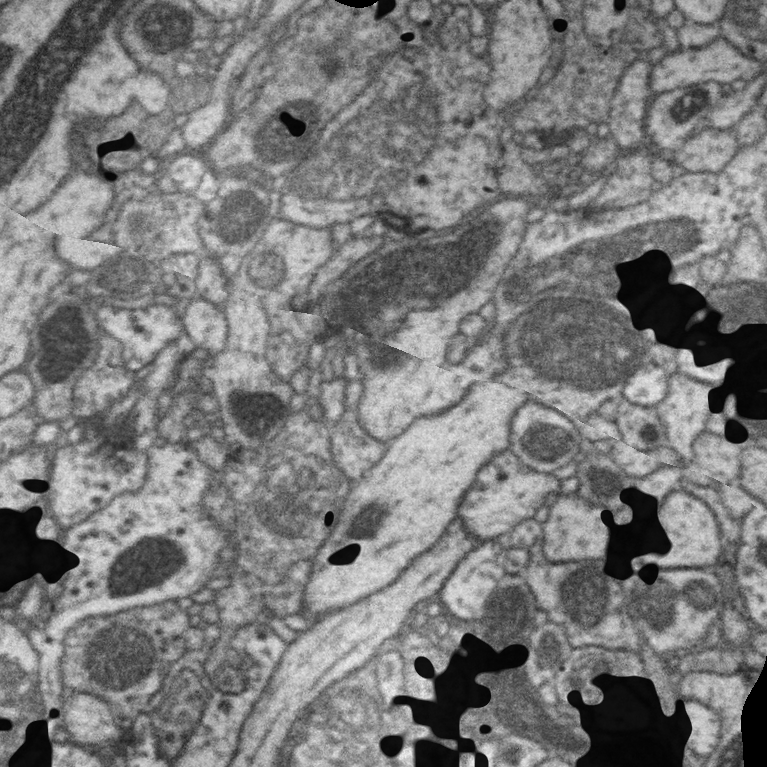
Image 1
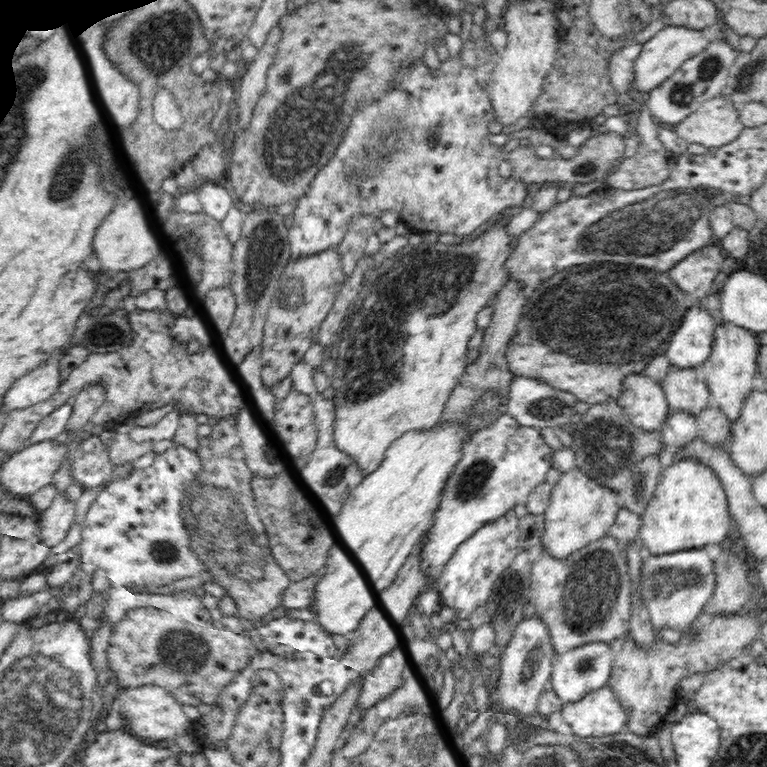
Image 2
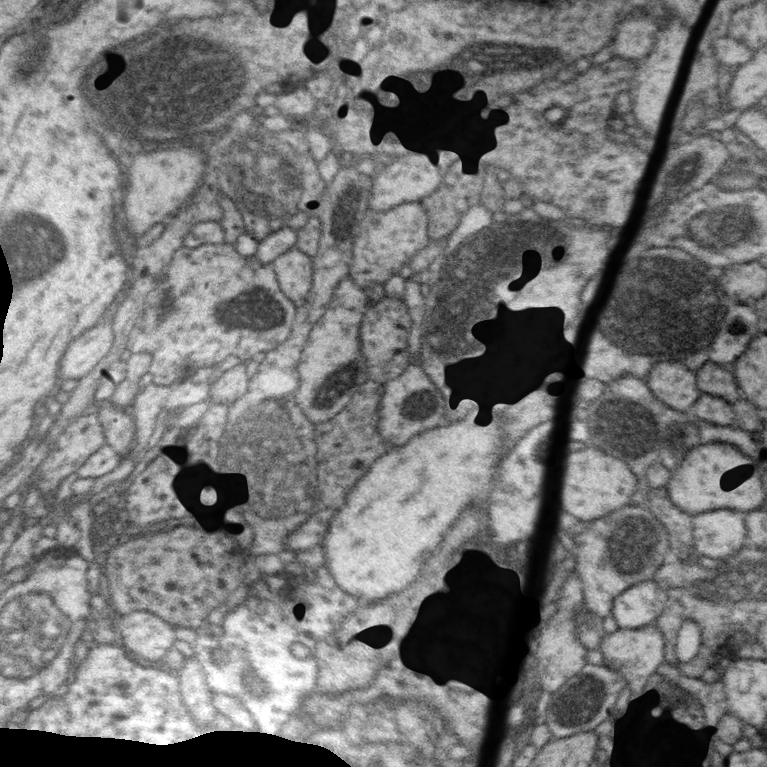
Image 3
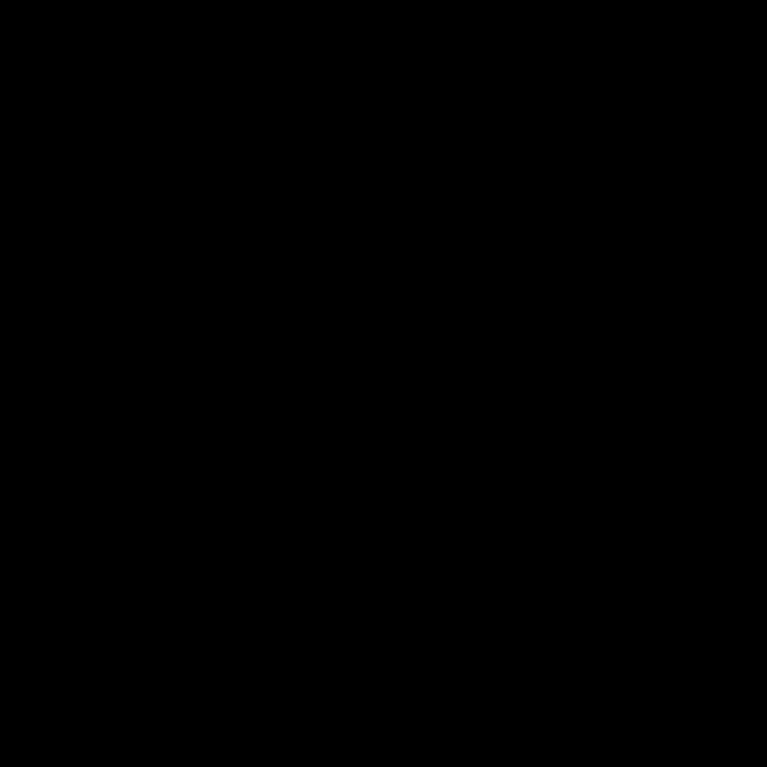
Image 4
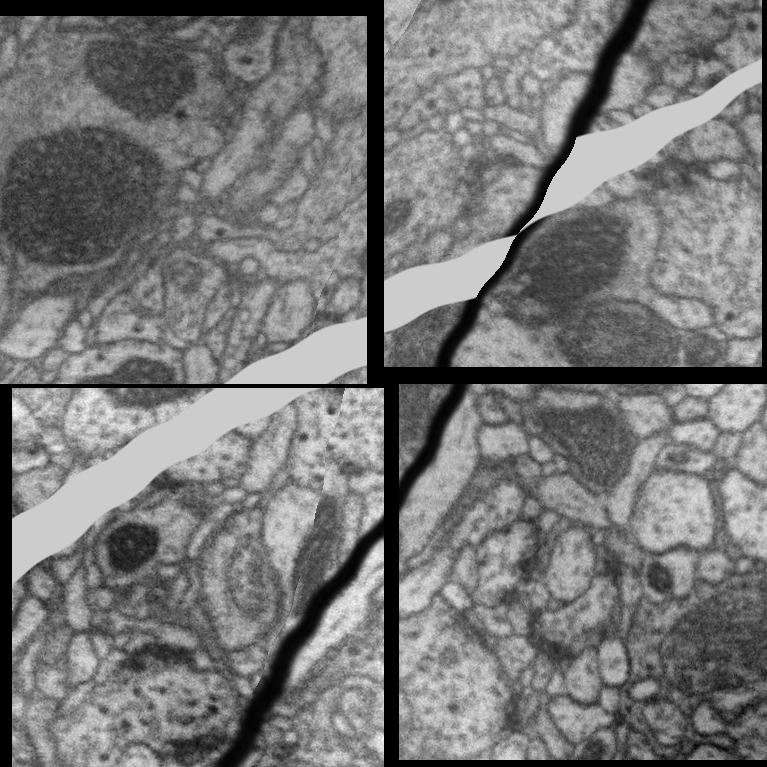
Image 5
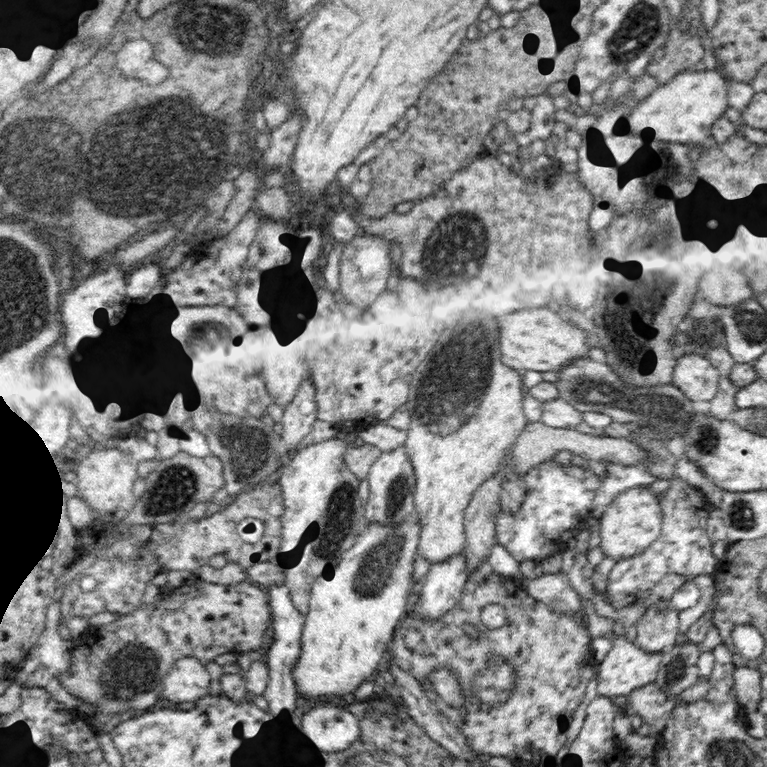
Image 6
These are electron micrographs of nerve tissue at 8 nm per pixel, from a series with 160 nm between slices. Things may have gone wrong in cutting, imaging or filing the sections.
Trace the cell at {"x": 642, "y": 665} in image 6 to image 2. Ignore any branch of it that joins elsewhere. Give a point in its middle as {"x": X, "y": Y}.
{"x": 601, "y": 715}

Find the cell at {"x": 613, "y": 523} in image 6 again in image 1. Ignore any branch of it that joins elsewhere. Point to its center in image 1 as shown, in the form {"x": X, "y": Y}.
{"x": 577, "y": 530}

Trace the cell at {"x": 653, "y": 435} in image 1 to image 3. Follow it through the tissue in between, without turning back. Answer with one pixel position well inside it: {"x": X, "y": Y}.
{"x": 714, "y": 380}

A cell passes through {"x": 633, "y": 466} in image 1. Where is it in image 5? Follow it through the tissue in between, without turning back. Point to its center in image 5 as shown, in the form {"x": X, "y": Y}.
{"x": 647, "y": 414}

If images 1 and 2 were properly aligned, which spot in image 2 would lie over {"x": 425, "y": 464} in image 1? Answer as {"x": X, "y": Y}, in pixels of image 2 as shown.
{"x": 426, "y": 446}

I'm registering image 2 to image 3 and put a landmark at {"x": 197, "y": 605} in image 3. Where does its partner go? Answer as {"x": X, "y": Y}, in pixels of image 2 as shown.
{"x": 203, "y": 684}

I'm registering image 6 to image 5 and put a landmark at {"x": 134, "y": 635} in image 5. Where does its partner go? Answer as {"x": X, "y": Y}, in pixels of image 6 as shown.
{"x": 183, "y": 555}

